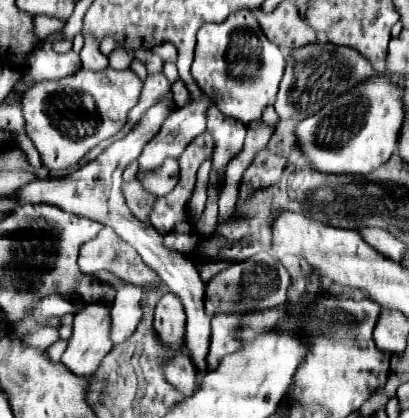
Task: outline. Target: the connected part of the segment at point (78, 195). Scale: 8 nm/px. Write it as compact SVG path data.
M171 96L161 98L153 108L147 110L147 114L137 122L137 126L125 138L113 142L99 158L95 158L93 162L89 162L85 166L79 166L79 170L77 168L73 168L73 170L71 168L67 168L67 170L39 168L37 178L31 184L19 188L17 196L23 202L49 202L49 204L55 204L67 212L77 214L77 216L113 226L113 230L139 252L143 262L159 274L159 278L167 284L167 288L181 298L181 302L185 306L185 314L187 314L187 330L185 330L187 352L189 352L189 356L195 358L199 368L205 368L205 354L209 348L209 334L211 334L211 330L209 330L211 318L205 314L205 308L203 308L205 290L203 290L203 282L199 278L199 272L185 252L165 246L163 234L159 230L155 230L151 224L139 222L131 214L131 210L127 208L125 196L121 192L123 170L133 160L139 158L145 142L149 142L157 134L157 130L163 126L163 122L167 118L167 104L169 102L171 102Z

